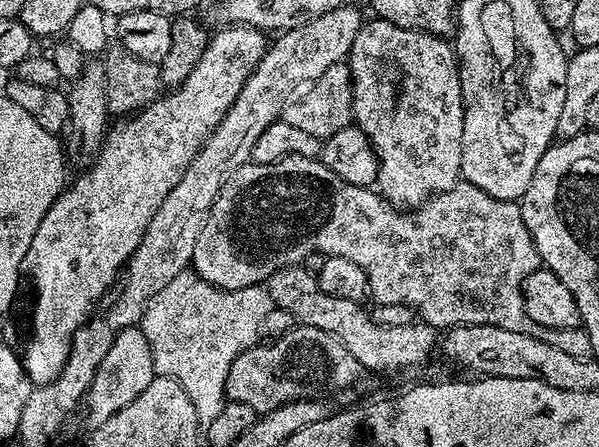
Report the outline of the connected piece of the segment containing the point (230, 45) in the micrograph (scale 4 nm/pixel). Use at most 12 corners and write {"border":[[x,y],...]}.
{"border":[[211,33],[182,83],[109,127],[20,263],[33,385],[115,285],[258,66]]}

